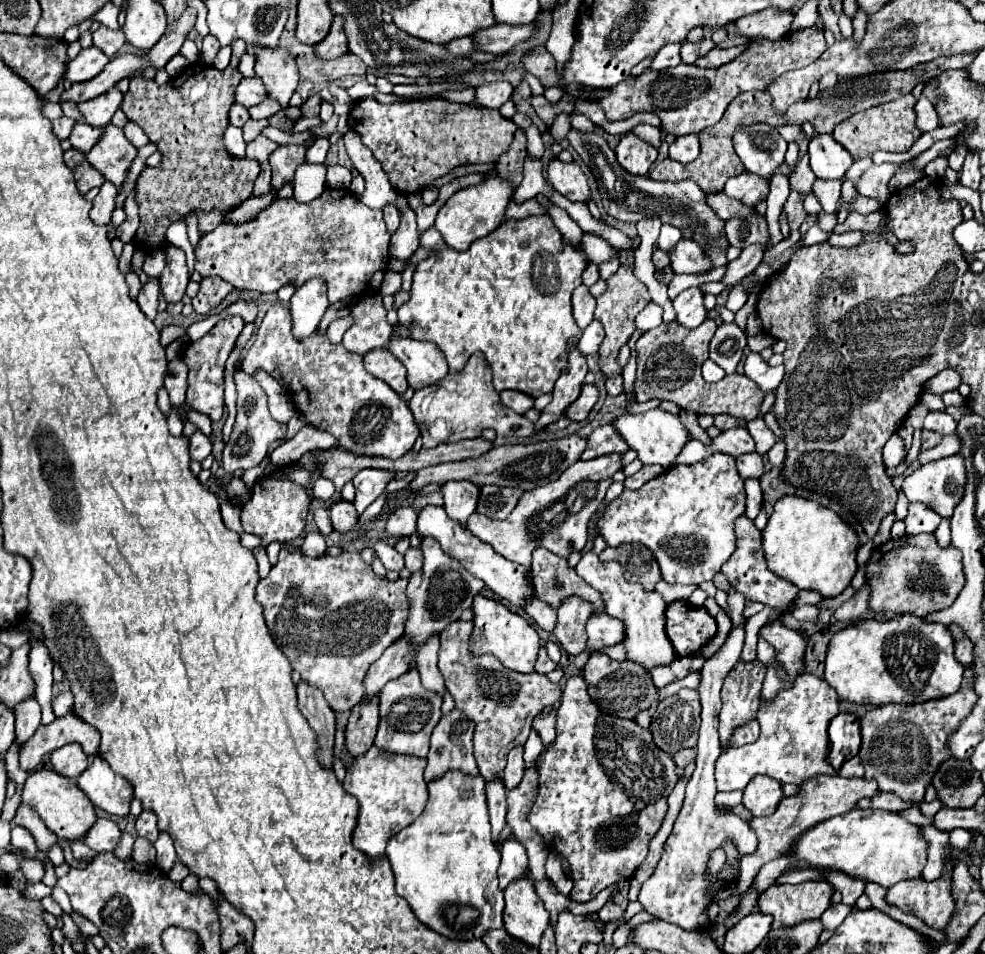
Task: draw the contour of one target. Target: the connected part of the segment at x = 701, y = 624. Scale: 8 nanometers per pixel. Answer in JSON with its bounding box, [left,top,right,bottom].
[665,601,717,657]

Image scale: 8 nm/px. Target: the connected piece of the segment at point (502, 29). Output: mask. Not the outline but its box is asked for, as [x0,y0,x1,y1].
[473,23,535,53]

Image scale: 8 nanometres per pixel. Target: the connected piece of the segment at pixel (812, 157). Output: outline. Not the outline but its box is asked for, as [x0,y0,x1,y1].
[809,135,853,179]

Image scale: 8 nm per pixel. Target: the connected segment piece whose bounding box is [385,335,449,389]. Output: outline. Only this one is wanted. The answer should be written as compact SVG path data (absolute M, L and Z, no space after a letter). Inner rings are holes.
M391 335L385 347L407 367L407 381L413 389L435 385L449 373L445 355L429 341Z

